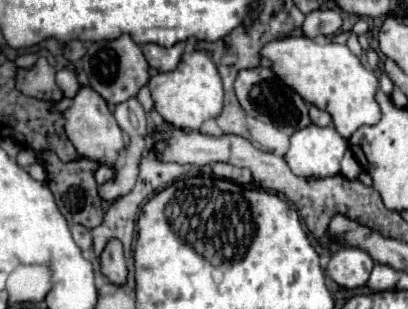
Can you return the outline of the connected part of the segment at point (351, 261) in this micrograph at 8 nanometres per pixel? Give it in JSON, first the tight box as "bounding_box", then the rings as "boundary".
{"bounding_box":[326,246,374,288],"boundary":[[[340,246],[332,252],[332,258],[326,266],[326,274],[340,286],[344,288],[358,288],[364,286],[368,276],[374,268],[374,260],[360,248],[352,246]]]}

